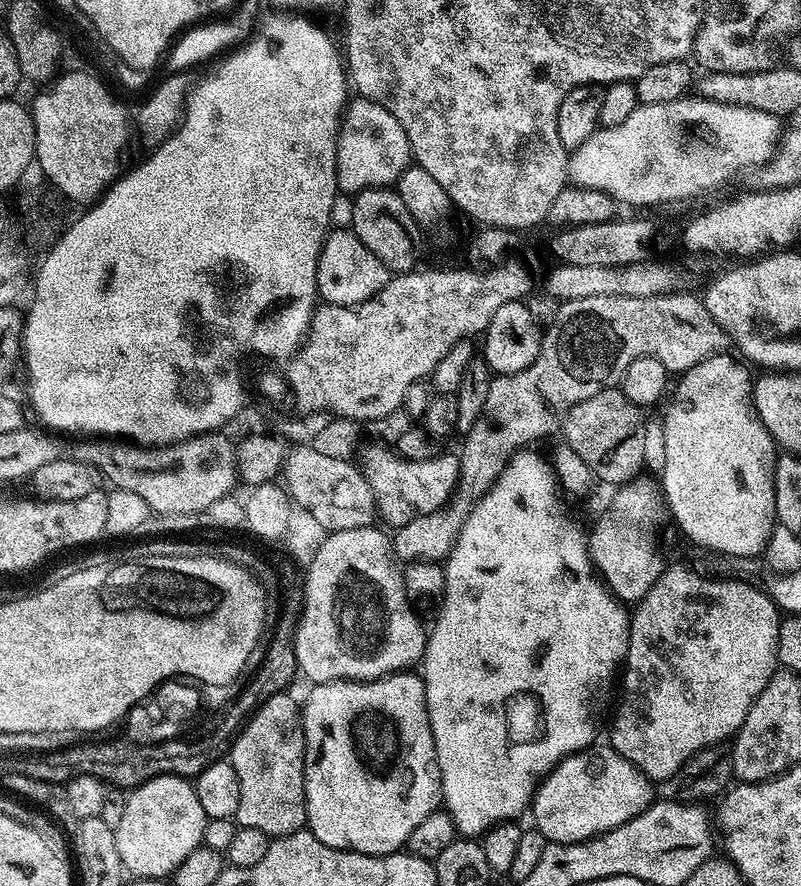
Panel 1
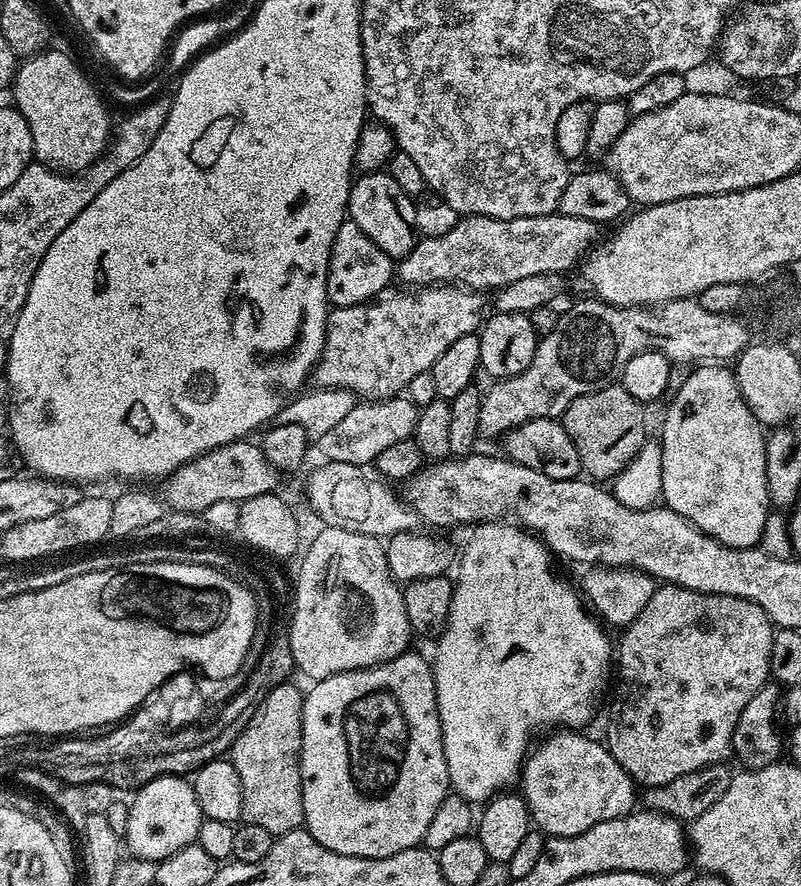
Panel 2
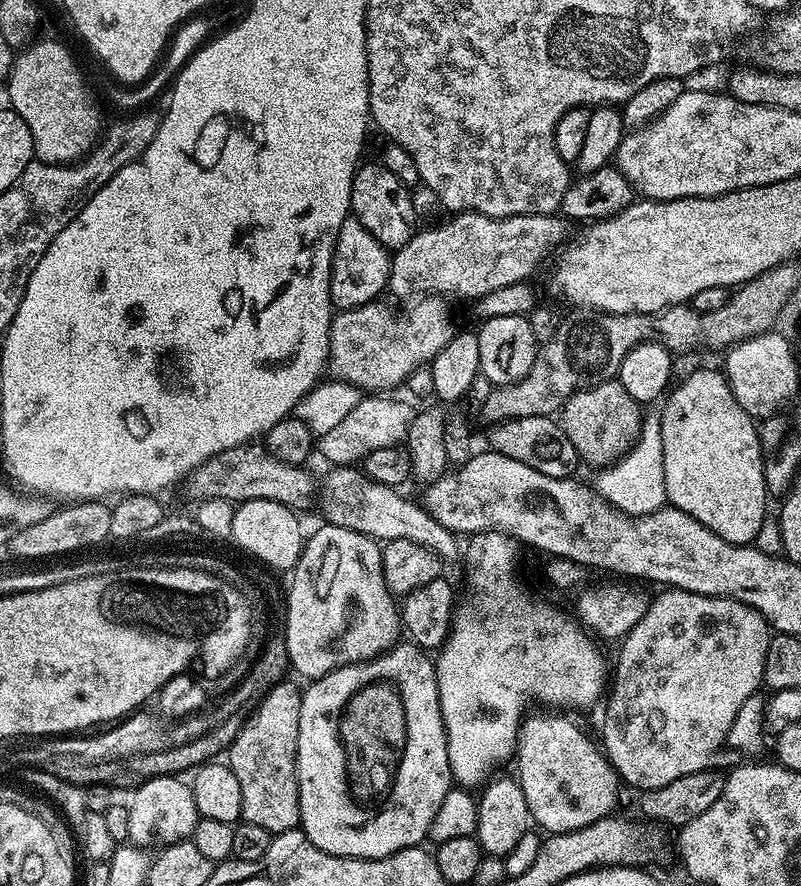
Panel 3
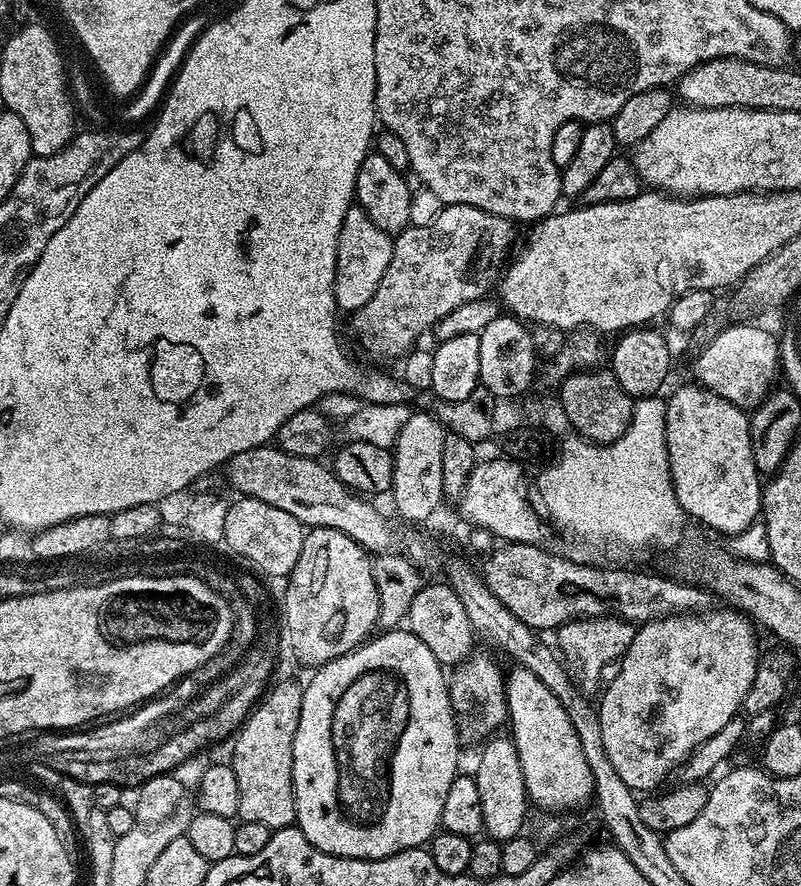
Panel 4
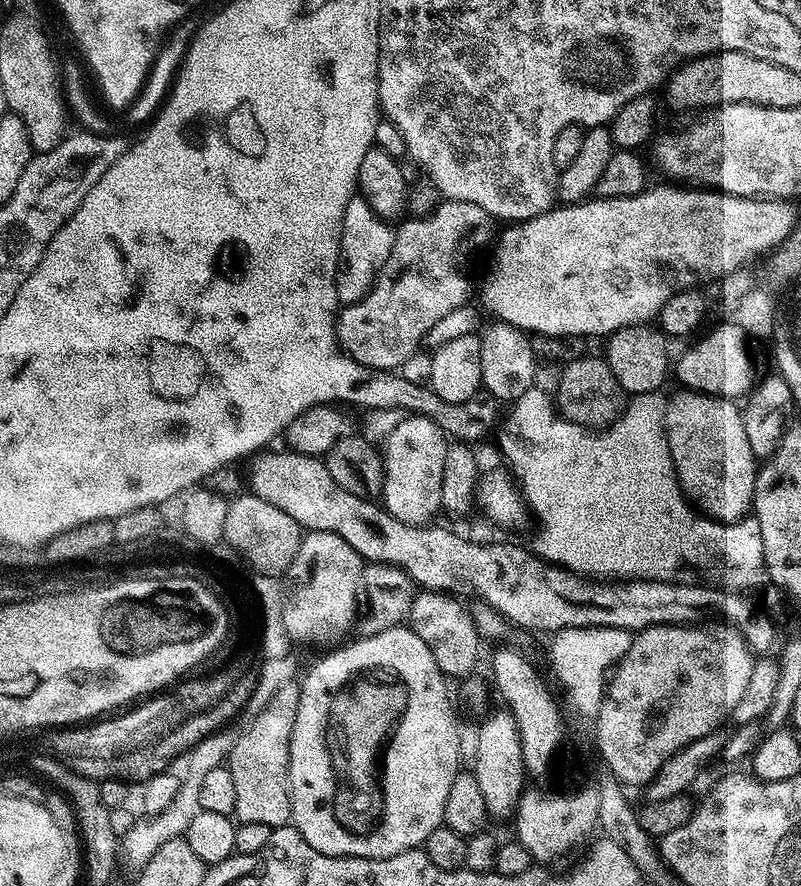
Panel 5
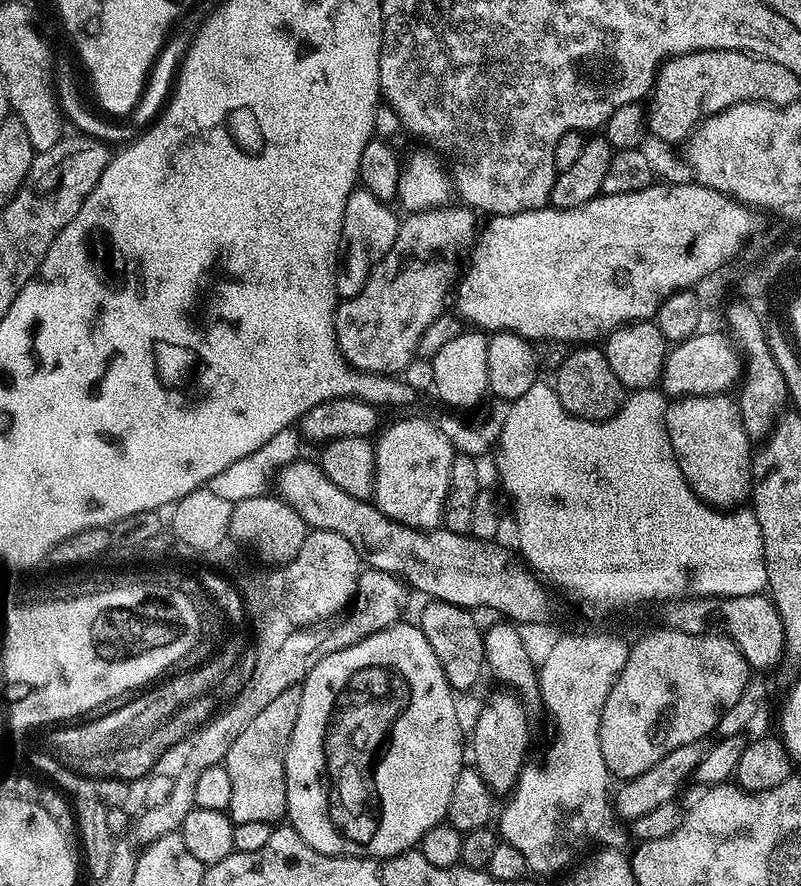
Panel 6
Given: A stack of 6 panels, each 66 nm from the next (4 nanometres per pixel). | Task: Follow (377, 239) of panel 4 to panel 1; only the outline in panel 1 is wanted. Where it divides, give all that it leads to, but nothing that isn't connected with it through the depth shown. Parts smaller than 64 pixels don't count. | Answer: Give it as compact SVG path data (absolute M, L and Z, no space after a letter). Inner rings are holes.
M333 227L324 240L322 254L318 258L318 278L316 290L319 299L326 304L361 304L388 285L390 273L375 254L370 254L366 246L347 227Z

